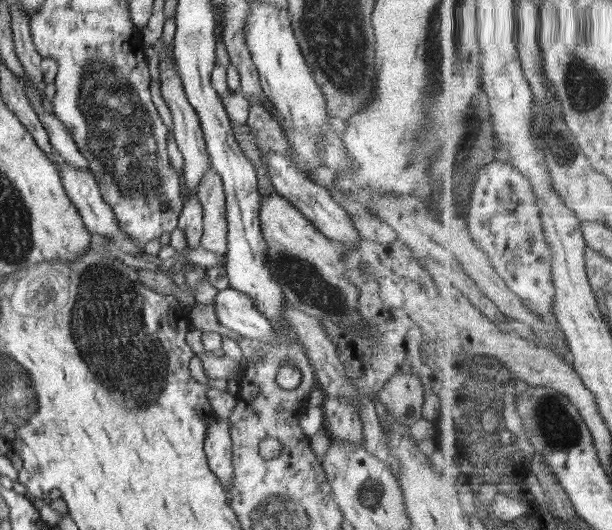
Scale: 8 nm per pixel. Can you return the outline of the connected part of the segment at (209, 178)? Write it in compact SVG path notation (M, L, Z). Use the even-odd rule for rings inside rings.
M209 166L200 179L196 195L203 208L204 230L200 245L216 254L225 255L227 247L227 220L224 187L216 169Z

